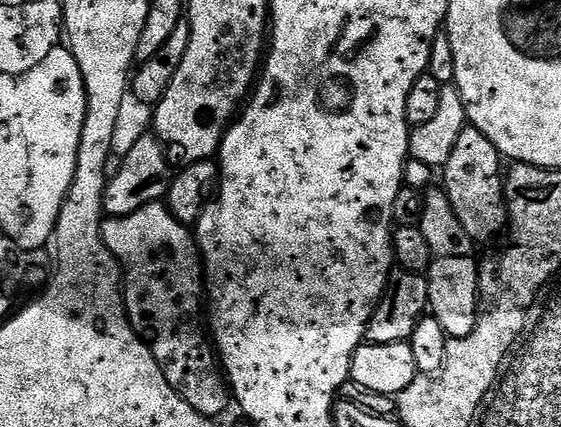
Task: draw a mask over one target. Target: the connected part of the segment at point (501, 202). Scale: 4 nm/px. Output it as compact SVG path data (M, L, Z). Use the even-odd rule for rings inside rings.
M471 125L462 127L453 153L442 168L442 190L448 196L452 212L469 240L492 239L503 227L505 230L508 223L508 200L504 198L505 176L502 171L500 175L500 163L500 150L492 144L490 137L486 137L486 133Z

